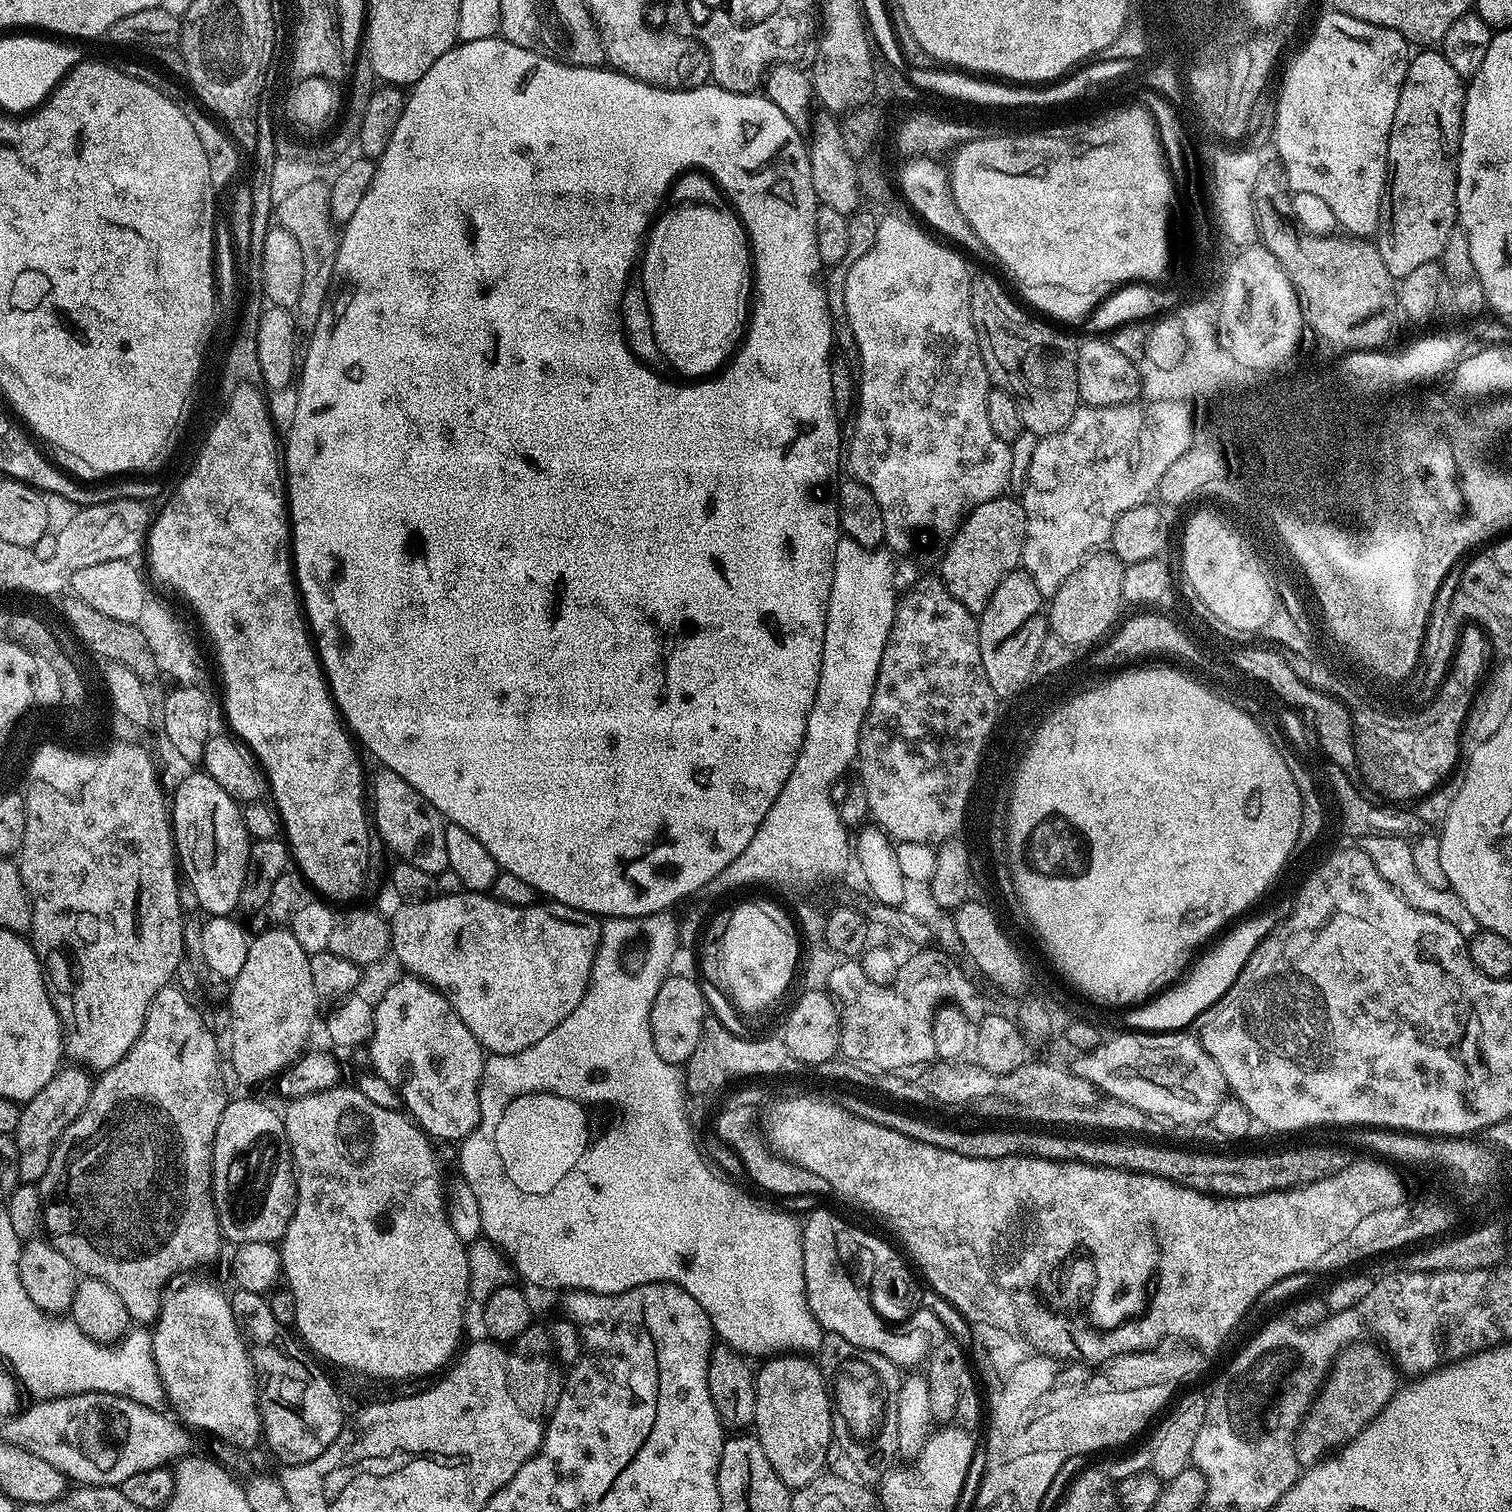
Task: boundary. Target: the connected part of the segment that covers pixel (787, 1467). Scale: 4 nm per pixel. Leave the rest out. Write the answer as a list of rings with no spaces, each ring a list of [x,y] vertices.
[[[772,1354],[761,1364],[764,1365],[762,1365],[760,1369],[757,1367],[754,1372],[756,1386],[754,1435],[756,1439],[759,1440],[762,1450],[766,1450],[766,1458],[770,1458],[770,1466],[774,1466],[774,1474],[778,1474],[778,1478],[782,1478],[782,1482],[789,1490],[797,1490],[806,1486],[812,1479],[825,1471],[824,1463],[828,1460],[828,1451],[833,1451],[834,1448],[834,1437],[832,1434],[832,1398],[828,1394],[828,1382],[824,1379],[823,1374],[820,1373],[819,1363],[804,1354]]]

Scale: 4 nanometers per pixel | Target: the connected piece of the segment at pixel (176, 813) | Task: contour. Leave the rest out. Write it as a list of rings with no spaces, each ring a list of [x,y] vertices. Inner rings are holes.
[[[203,770],[192,772],[180,785],[176,788],[176,793],[171,793],[170,796],[170,815],[172,817],[172,839],[176,841],[176,854],[178,857],[179,867],[182,869],[183,879],[186,881],[187,887],[194,890],[200,903],[199,911],[207,914],[209,917],[213,916],[229,916],[233,915],[234,910],[240,908],[240,895],[242,894],[242,882],[246,882],[246,866],[248,865],[248,850],[250,847],[250,837],[246,826],[244,825],[244,818],[242,815],[242,808],[237,801],[230,798],[230,794],[226,794],[226,790],[222,790],[222,786],[218,786],[218,782],[214,782],[214,778],[210,778],[208,773]]]

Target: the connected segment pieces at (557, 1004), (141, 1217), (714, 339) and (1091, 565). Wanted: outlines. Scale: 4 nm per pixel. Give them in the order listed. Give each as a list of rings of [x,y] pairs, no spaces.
[[[467,890],[462,894],[454,894],[453,896],[436,894],[431,898],[404,902],[400,905],[402,905],[401,908],[393,916],[390,916],[391,951],[394,956],[396,952],[405,973],[419,976],[421,980],[428,981],[432,987],[438,989],[448,999],[450,1006],[454,1006],[458,1018],[462,1018],[462,1022],[466,1022],[466,1026],[470,1026],[470,1034],[474,1034],[474,1038],[478,1038],[478,1042],[483,1046],[485,1053],[493,1056],[513,1056],[530,1046],[534,1046],[534,1042],[546,1038],[546,1034],[550,1034],[550,1030],[554,1030],[554,1026],[558,1026],[576,1009],[578,1002],[582,1002],[590,984],[590,974],[594,966],[596,951],[600,949],[602,924],[592,913],[574,910],[570,906],[562,906],[555,902],[537,902],[530,906],[510,906],[498,902],[491,894]]]
[[[175,983],[168,984],[162,990],[158,990],[158,994],[154,994],[154,1002],[150,1002],[142,1034],[113,1068],[105,1068],[99,1073],[100,1080],[98,1076],[93,1083],[92,1093],[83,1114],[62,1134],[50,1158],[46,1174],[38,1182],[40,1197],[44,1203],[42,1228],[47,1239],[59,1252],[66,1254],[77,1273],[104,1280],[106,1286],[115,1290],[118,1298],[122,1298],[128,1313],[132,1315],[133,1321],[140,1326],[151,1325],[160,1315],[162,1297],[169,1287],[168,1279],[175,1272],[214,1259],[220,1252],[220,1244],[222,1245],[216,1206],[212,1203],[212,1147],[218,1122],[222,1118],[222,1110],[228,1105],[230,1096],[229,1093],[224,1093],[224,1076],[220,1073],[220,1052],[216,1049],[216,1036],[208,1029],[207,1022],[200,1017],[200,1010],[197,1005],[189,1002],[186,994]]]
[[[683,208],[681,212],[672,212],[672,216],[668,216],[668,220],[664,220],[660,228],[656,228],[656,237],[646,241],[646,247],[642,252],[642,264],[643,260],[644,296],[648,299],[648,312],[652,315],[652,332],[656,335],[656,344],[660,347],[661,354],[684,375],[681,377],[711,377],[717,370],[723,369],[729,357],[737,351],[746,332],[746,325],[750,319],[750,301],[754,296],[754,265],[749,256],[744,256],[744,236],[740,236],[736,220],[732,220],[728,212],[716,212],[712,208]]]
[[[1097,550],[1087,556],[1082,566],[1078,566],[1078,570],[1074,570],[1074,574],[1070,574],[1070,578],[1066,578],[1066,582],[1062,582],[1060,589],[1050,597],[1046,615],[1051,635],[1073,646],[1095,645],[1103,641],[1121,619],[1120,607],[1126,604],[1122,594],[1125,567],[1111,550]]]

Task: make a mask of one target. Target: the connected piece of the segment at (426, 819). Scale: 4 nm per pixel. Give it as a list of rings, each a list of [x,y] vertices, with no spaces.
[[[380,770],[370,780],[370,812],[374,817],[374,832],[384,839],[385,849],[392,852],[401,861],[413,864],[420,870],[431,874],[448,868],[446,858],[446,821],[439,810],[430,806],[406,778],[398,778],[398,774]]]

